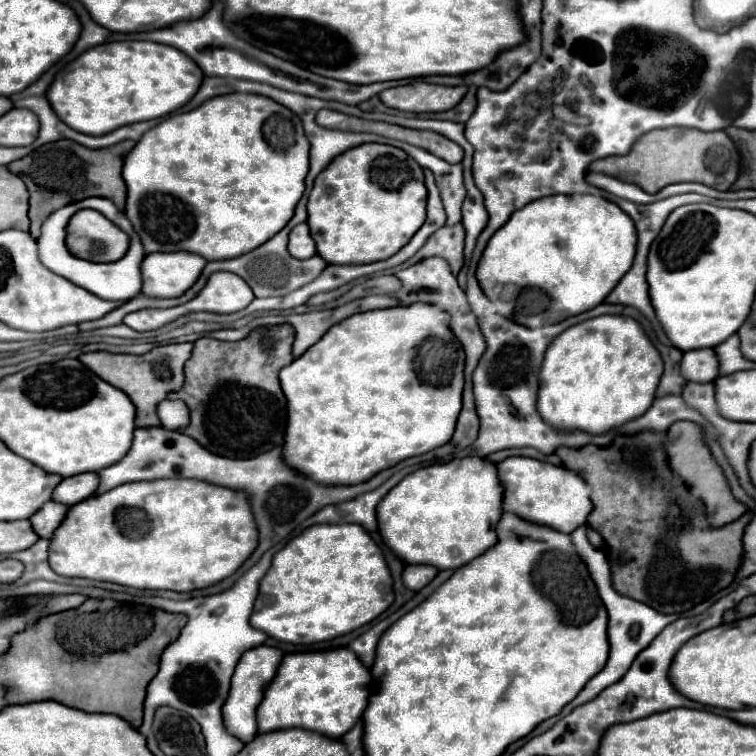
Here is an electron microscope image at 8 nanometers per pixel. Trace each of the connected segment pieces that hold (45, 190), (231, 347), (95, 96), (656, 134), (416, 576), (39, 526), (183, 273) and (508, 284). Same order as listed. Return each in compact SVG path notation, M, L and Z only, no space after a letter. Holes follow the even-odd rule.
M62 139L56 143L46 143L40 149L36 149L34 153L26 155L24 159L18 159L14 163L10 163L10 171L20 175L20 179L26 183L28 191L30 191L30 233L34 235L34 239L40 237L40 225L44 223L44 219L70 203L76 203L80 199L88 199L88 197L108 197L112 199L120 209L124 209L126 205L126 185L122 181L122 177L118 179L118 165L112 173L112 169L104 167L104 161L122 161L128 151L134 147L134 141L122 141L118 145L112 145L108 149L86 149L74 141Z
M268 325L254 329L242 341L218 341L212 337L200 337L194 343L192 357L186 363L186 383L180 391L168 395L168 399L180 399L190 409L190 423L178 431L196 439L204 449L232 459L256 457L272 451L284 443L286 433L286 397L282 393L278 371L294 361L292 357L294 327L290 325Z
M116 41L96 45L54 75L46 99L72 129L106 135L122 125L160 119L186 105L200 87L202 71L174 47L154 41Z
M690 127L656 129L640 137L628 155L598 159L590 165L590 171L614 175L622 181L640 185L646 193L658 193L662 187L682 181L696 181L718 191L728 191L740 173L740 153L734 141L724 133L704 133Z
M408 565L404 569L404 585L412 591L420 591L422 587L426 587L434 577L438 575L438 569L432 565Z
M46 503L40 511L36 511L36 515L32 515L32 527L34 531L44 537L44 539L50 539L56 531L56 527L60 527L60 523L64 521L64 515L68 513L70 505L64 505L64 503Z
M190 251L150 253L144 259L144 287L148 297L180 297L200 277L208 261Z
M588 193L550 195L536 199L512 213L508 223L500 227L500 231L496 231L496 235L488 241L488 247L484 249L484 255L480 259L480 267L476 269L476 277L482 291L492 301L498 301L500 311L510 319L528 327L534 327L534 323L558 323L570 315L578 315L600 305L608 297L608 293L632 267L636 241L638 237L634 221L616 203ZM528 291L542 291L548 295L550 301L542 313L526 315L522 309L516 311L518 303L522 303L520 299L524 299L524 293Z

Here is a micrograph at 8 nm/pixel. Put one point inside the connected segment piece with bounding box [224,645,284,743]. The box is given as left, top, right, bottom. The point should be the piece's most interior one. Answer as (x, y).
(257, 668)

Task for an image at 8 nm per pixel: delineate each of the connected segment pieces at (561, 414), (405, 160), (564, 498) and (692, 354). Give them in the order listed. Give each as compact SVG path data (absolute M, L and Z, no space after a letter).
M624 315L586 319L550 343L540 371L538 411L554 429L606 433L648 411L662 371L660 351L638 321Z
M380 143L352 147L316 177L308 199L308 225L326 263L372 263L398 253L426 221L422 167L402 149Z
M508 457L498 463L498 475L504 485L504 511L512 511L522 519L556 527L556 531L572 533L586 523L592 511L590 487L586 481L566 467L544 463L530 457Z
M696 349L684 353L680 373L688 381L698 381L698 383L708 383L718 377L718 357L714 349Z

